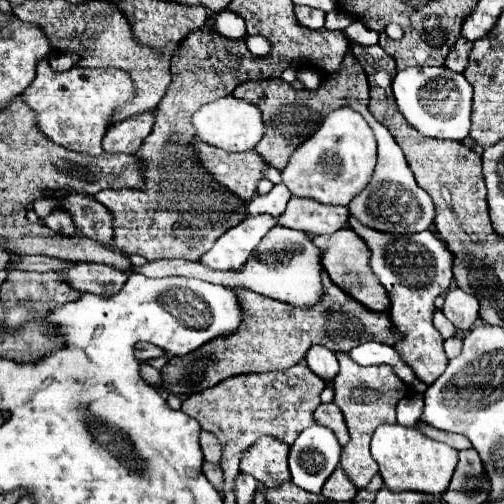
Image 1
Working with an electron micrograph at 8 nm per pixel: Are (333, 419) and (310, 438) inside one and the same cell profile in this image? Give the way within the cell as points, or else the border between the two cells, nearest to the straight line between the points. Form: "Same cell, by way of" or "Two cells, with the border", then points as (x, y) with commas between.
Two cells, with the border (315, 423), (319, 424), (320, 426), (325, 426), (326, 428), (332, 429), (334, 436), (336, 436), (338, 442), (343, 447)

